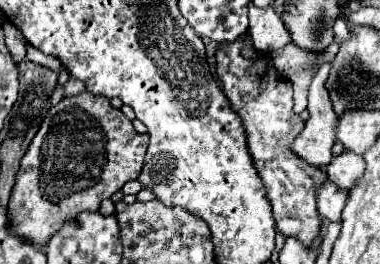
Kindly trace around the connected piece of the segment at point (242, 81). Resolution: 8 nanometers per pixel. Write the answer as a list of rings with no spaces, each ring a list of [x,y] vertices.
[[[249,36],[219,44],[215,50],[217,76],[233,110],[241,116],[245,124],[247,144],[265,182],[269,200],[273,204],[273,218],[277,222],[277,230],[285,238],[295,238],[303,246],[311,246],[321,234],[321,216],[317,212],[317,188],[325,184],[327,174],[309,166],[291,150],[291,142],[305,128],[303,118],[293,112],[291,82],[277,72],[271,56],[259,52],[251,58],[243,56],[243,48],[249,44]]]

